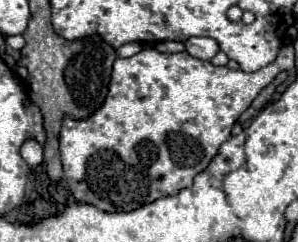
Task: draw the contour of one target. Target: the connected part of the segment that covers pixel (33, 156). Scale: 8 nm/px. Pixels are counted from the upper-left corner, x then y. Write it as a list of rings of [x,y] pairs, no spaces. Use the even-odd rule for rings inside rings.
[[[27,141],[27,143],[23,143],[23,147],[21,147],[21,157],[27,161],[27,165],[31,165],[31,167],[35,167],[35,165],[39,165],[41,161],[43,161],[43,149],[41,149],[41,145],[37,143],[37,141]]]

